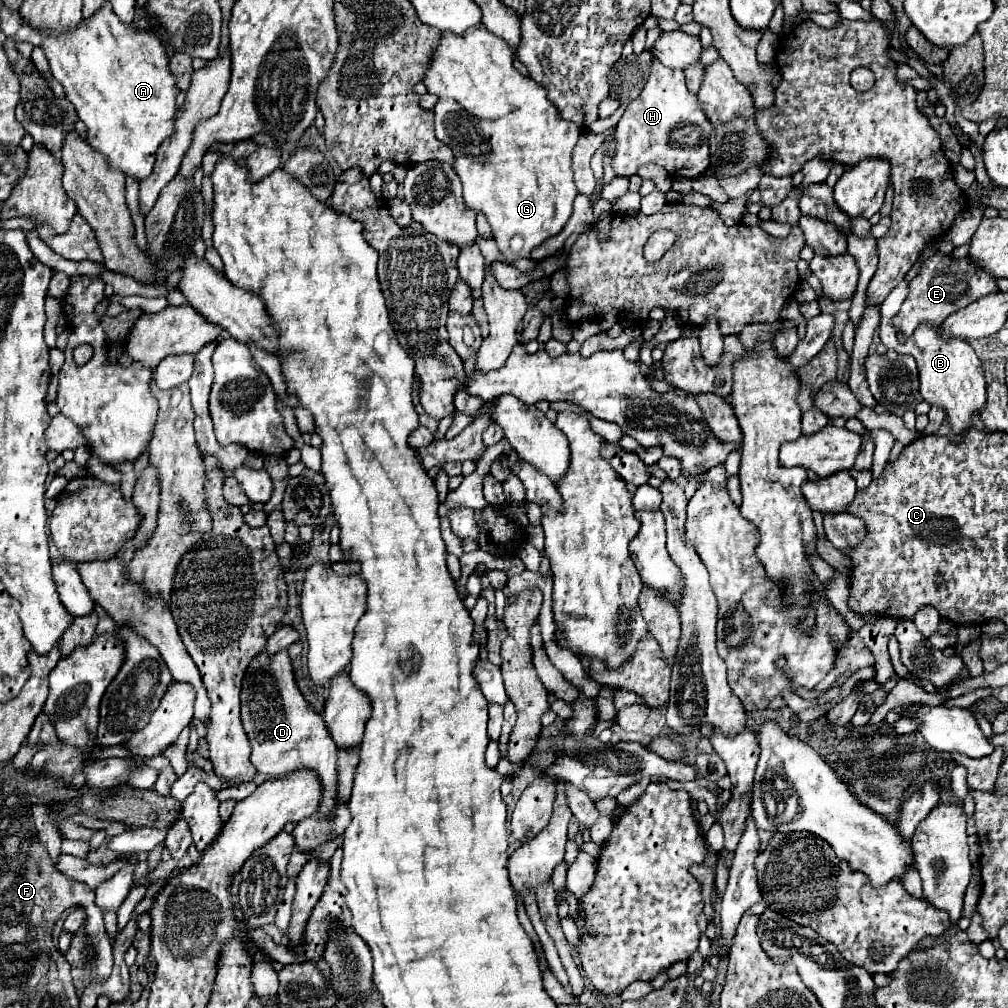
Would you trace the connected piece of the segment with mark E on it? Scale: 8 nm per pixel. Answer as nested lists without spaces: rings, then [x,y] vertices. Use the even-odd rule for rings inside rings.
[[[935,254],[935,256],[927,258],[921,272],[909,282],[909,296],[901,304],[901,310],[893,316],[891,324],[897,332],[901,332],[905,338],[909,338],[917,326],[927,324],[927,322],[939,324],[949,314],[969,306],[971,302],[979,300],[981,296],[989,296],[995,292],[999,292],[995,278],[989,274],[983,274],[983,270],[979,270],[973,262],[969,262],[969,266],[967,266],[967,258],[953,260],[949,254],[945,254],[945,256]]]

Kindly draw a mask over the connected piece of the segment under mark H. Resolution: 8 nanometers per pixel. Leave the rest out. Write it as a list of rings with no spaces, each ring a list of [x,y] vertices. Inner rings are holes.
[[[655,56],[651,74],[641,94],[631,100],[615,126],[615,152],[611,166],[617,176],[633,176],[645,164],[663,166],[673,178],[697,178],[709,166],[711,124],[703,114],[697,96],[685,86],[683,70],[665,68]]]

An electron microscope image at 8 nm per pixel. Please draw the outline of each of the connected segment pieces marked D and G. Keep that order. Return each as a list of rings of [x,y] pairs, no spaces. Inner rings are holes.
[[[287,650],[275,656],[267,656],[265,652],[261,652],[251,662],[241,690],[241,720],[253,748],[251,762],[259,772],[285,776],[299,768],[311,770],[317,774],[323,792],[317,814],[327,816],[339,806],[337,750],[331,742],[331,736],[327,734],[327,728],[323,726],[323,718],[311,710],[311,706],[299,692]]]
[[[483,26],[467,30],[463,38],[443,34],[423,82],[427,92],[439,96],[439,102],[433,108],[435,134],[447,146],[451,144],[455,172],[461,178],[467,208],[487,218],[493,230],[493,240],[507,262],[531,258],[531,252],[549,236],[559,234],[571,216],[573,200],[577,196],[573,180],[573,148],[581,130],[573,122],[559,118],[559,108],[547,100],[545,90],[513,68],[513,50]]]

